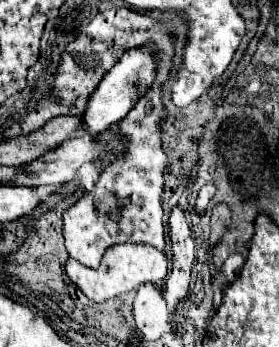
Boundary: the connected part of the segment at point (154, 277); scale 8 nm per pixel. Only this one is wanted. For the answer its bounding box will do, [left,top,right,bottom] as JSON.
[65,244,167,302]

